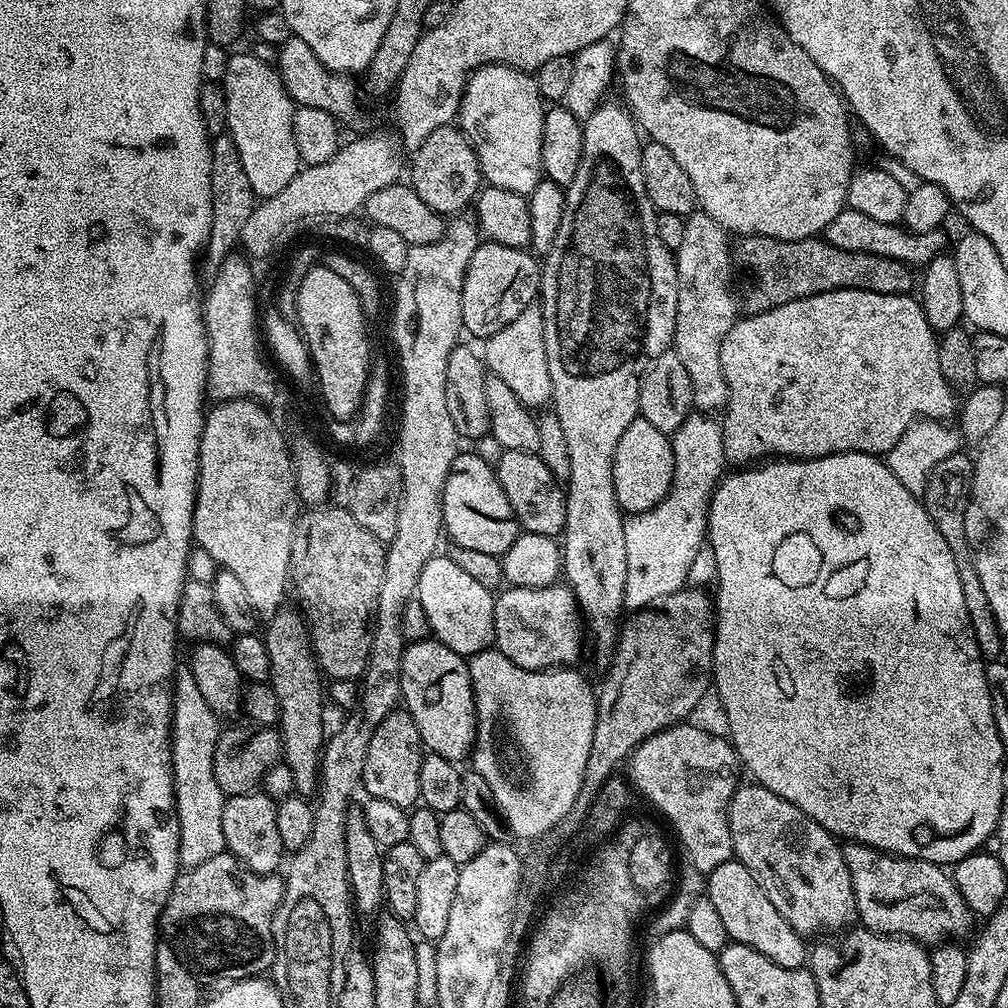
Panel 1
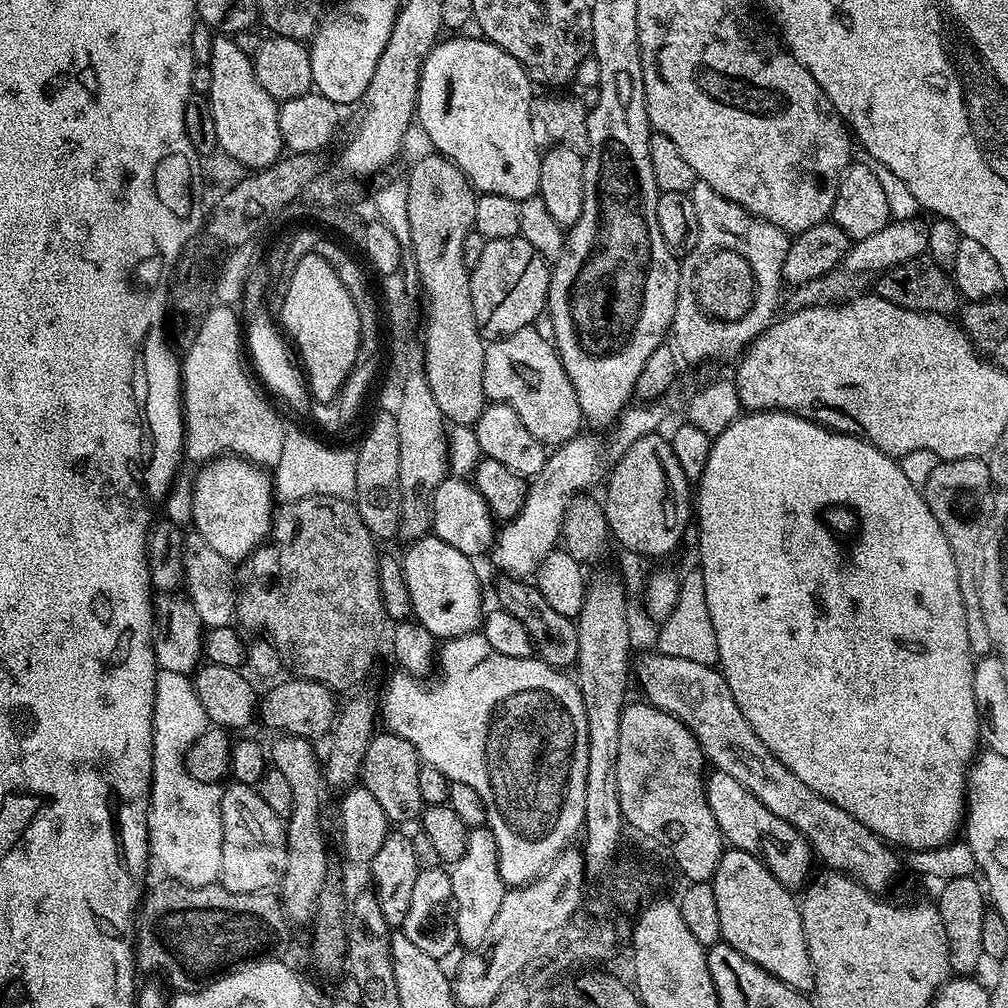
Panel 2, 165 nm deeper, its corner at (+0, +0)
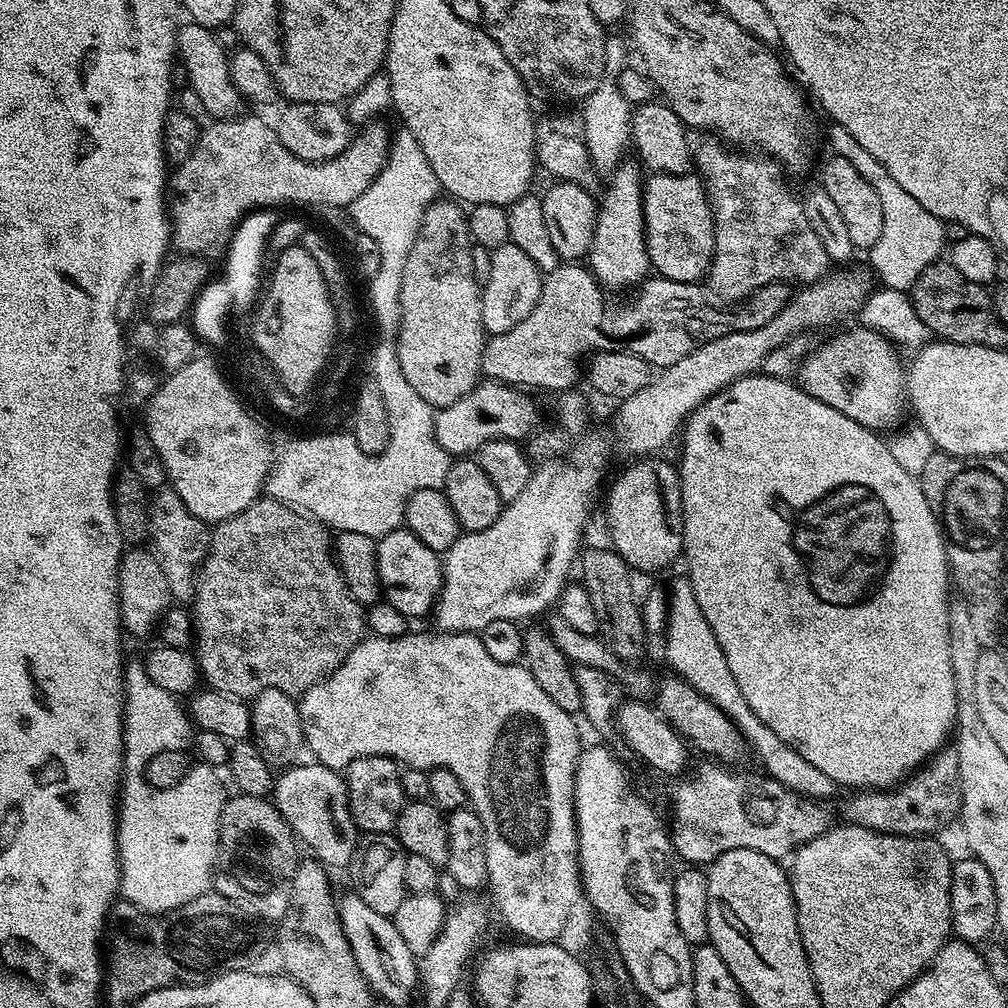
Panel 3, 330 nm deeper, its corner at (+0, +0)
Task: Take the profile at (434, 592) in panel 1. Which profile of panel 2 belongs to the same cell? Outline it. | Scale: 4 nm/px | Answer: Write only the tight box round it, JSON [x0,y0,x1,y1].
[402,534,482,641]

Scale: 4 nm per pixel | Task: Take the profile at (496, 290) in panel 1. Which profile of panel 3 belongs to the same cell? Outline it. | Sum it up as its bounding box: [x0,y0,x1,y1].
[482,242,544,337]

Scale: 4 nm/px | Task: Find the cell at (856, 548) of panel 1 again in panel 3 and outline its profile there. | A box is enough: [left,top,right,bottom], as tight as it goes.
[680,374,956,790]

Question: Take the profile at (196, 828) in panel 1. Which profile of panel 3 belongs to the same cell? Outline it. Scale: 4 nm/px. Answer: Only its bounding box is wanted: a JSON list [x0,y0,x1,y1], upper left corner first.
[116,659,226,914]

